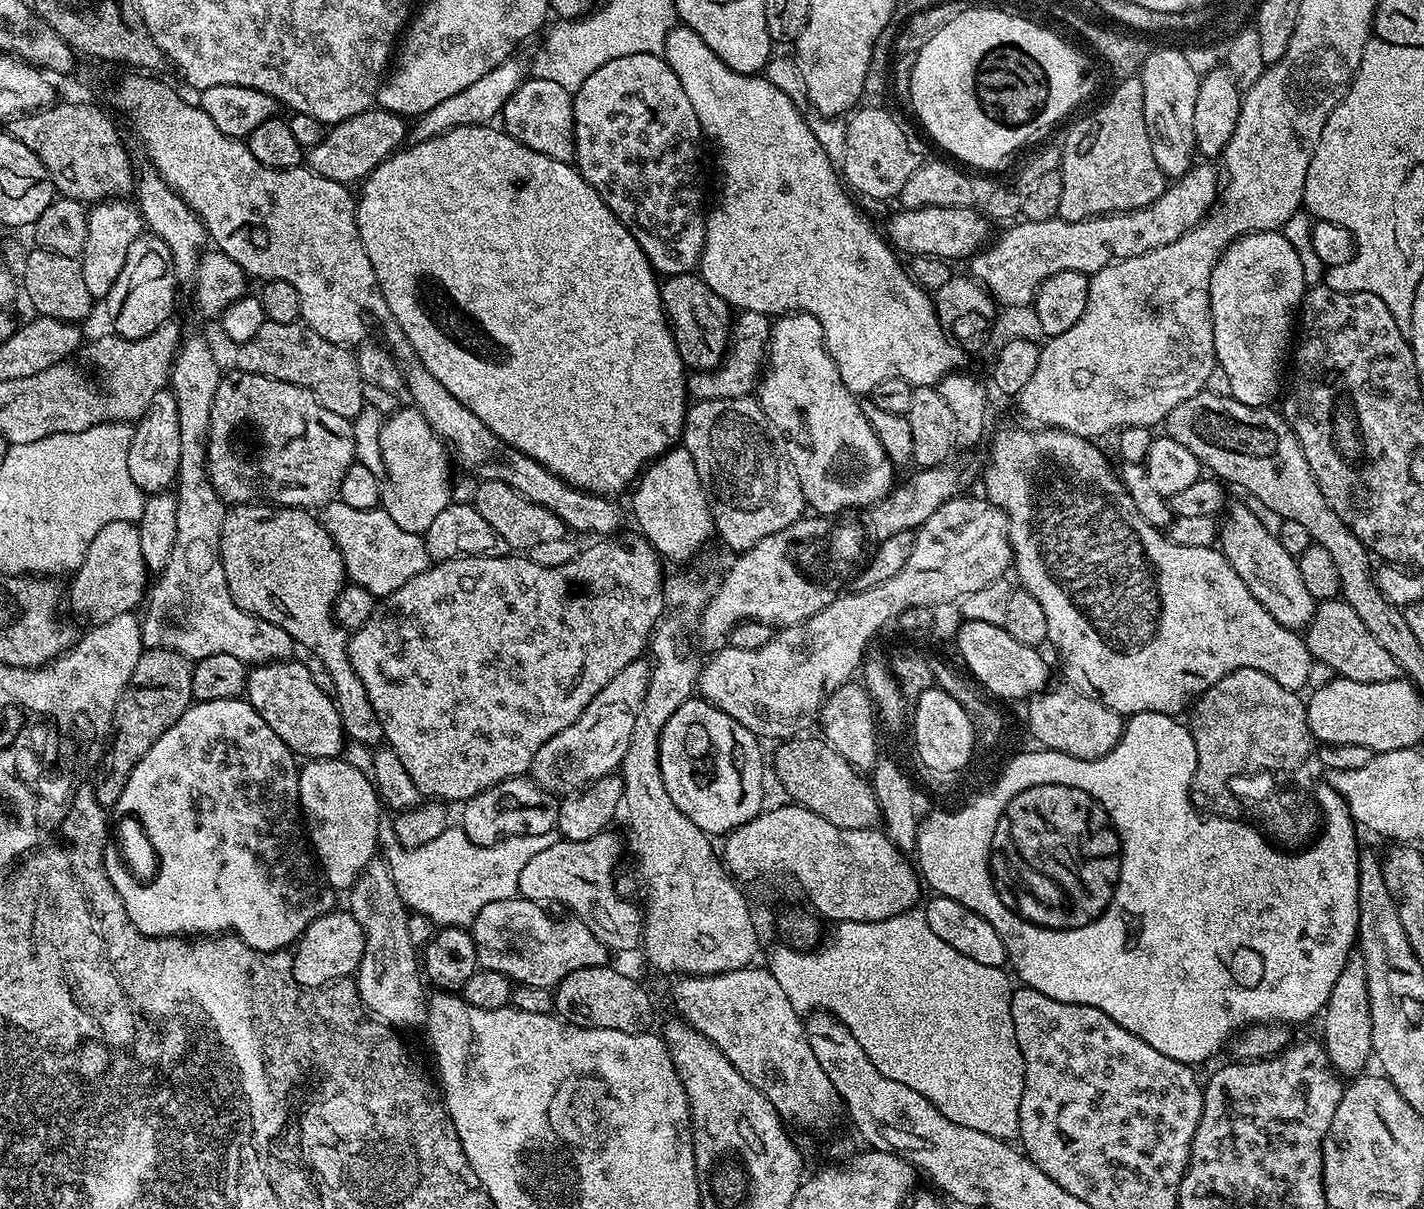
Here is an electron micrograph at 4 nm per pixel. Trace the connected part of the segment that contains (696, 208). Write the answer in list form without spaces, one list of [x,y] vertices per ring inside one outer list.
[[[638,53],[629,54],[626,57],[614,58],[598,67],[582,86],[577,89],[572,97],[572,113],[574,114],[574,142],[576,143],[576,158],[574,167],[580,173],[580,177],[610,206],[610,210],[634,234],[634,242],[646,254],[646,258],[652,263],[652,268],[661,277],[687,276],[697,271],[700,263],[700,255],[704,252],[704,221],[706,219],[706,207],[704,208],[704,176],[700,173],[700,140],[702,133],[698,114],[694,114],[694,106],[690,106],[690,98],[686,98],[686,90],[682,90],[682,82],[678,82],[678,74],[665,62],[663,55]]]

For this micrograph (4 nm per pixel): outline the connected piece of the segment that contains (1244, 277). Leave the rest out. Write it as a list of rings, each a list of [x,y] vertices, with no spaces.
[[[1283,231],[1249,232],[1233,240],[1218,258],[1210,278],[1214,350],[1217,365],[1226,370],[1232,397],[1238,402],[1251,408],[1266,408],[1276,395],[1281,395],[1280,375],[1284,372],[1284,359],[1290,356],[1294,317],[1305,291],[1298,250],[1290,246]]]

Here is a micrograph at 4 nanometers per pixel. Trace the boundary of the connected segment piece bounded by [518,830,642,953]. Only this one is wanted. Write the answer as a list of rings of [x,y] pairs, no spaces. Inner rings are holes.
[[[605,830],[594,834],[594,838],[586,838],[582,842],[574,842],[563,838],[557,839],[554,846],[542,850],[542,854],[534,854],[530,862],[522,870],[518,878],[520,887],[519,895],[525,900],[537,902],[549,902],[553,900],[556,904],[565,904],[575,919],[588,923],[590,934],[598,938],[613,953],[632,952],[641,947],[642,944],[642,912],[639,907],[634,908],[624,901],[625,897],[616,891],[616,863],[620,860],[620,840],[612,833]]]

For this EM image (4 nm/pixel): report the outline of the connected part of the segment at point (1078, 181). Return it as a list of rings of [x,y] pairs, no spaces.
[[[1139,75],[1121,79],[1097,112],[1084,116],[1068,132],[1060,152],[1062,202],[1056,216],[1078,222],[1114,212],[1144,208],[1164,193],[1166,177],[1154,162],[1154,150],[1146,126],[1144,95]]]

